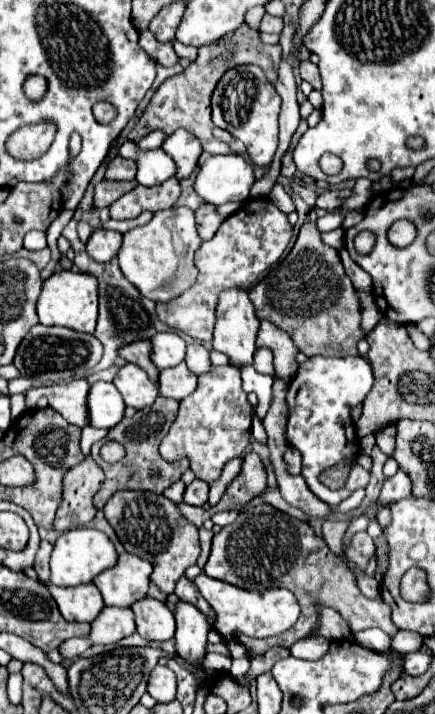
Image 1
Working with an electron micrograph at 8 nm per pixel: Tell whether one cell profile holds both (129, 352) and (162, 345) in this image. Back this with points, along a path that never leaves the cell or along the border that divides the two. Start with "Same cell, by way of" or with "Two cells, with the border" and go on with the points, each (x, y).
Two cells, with the border (150, 340), (152, 345), (151, 359), (153, 360), (153, 363), (156, 363), (156, 366), (160, 370)

